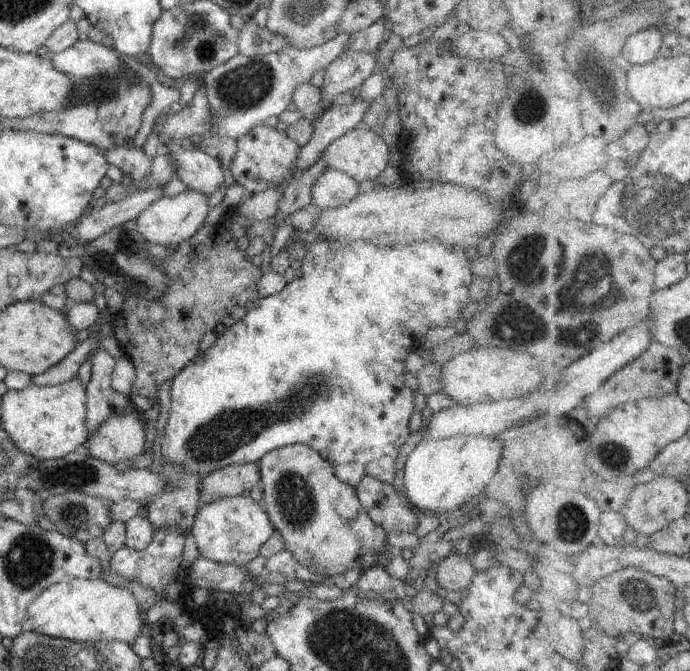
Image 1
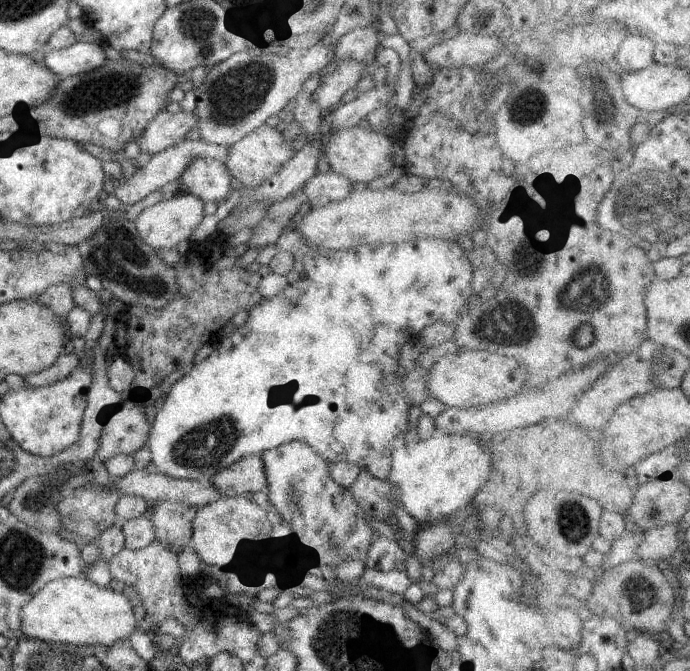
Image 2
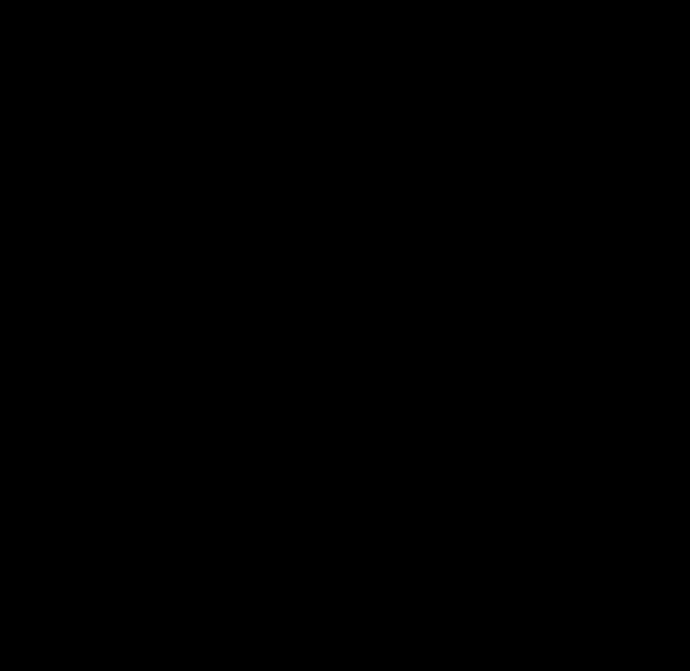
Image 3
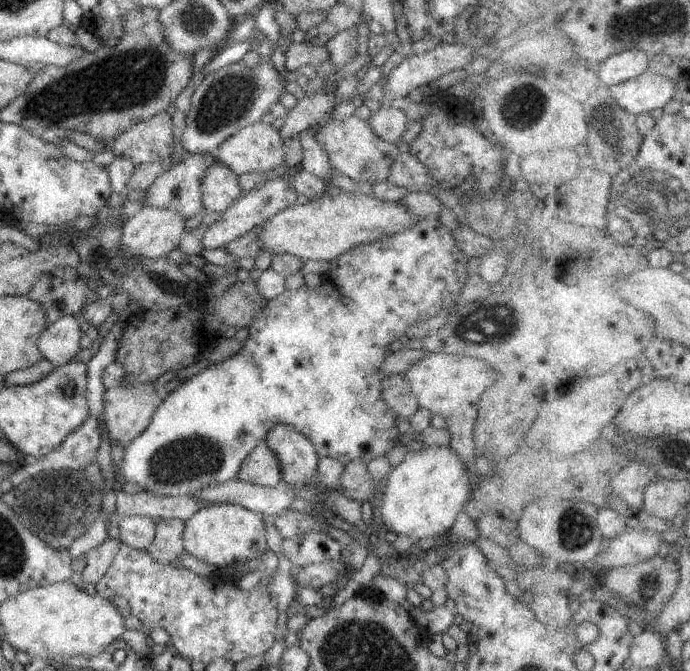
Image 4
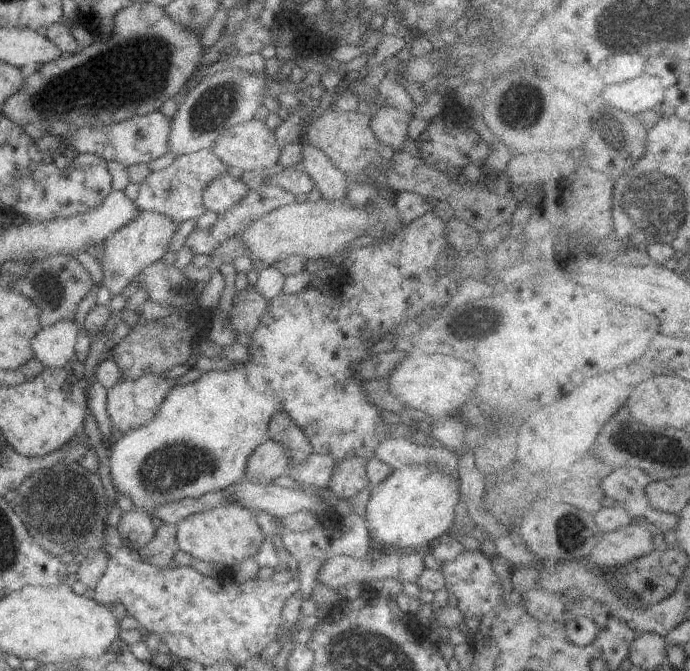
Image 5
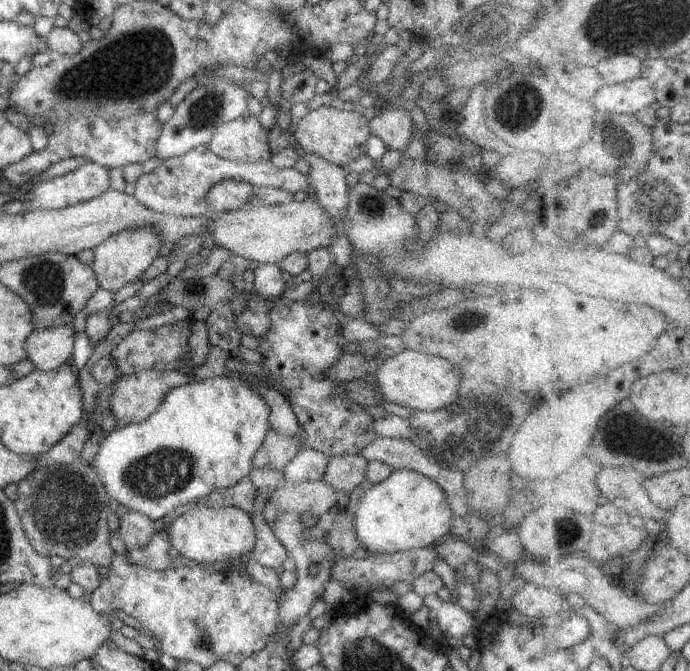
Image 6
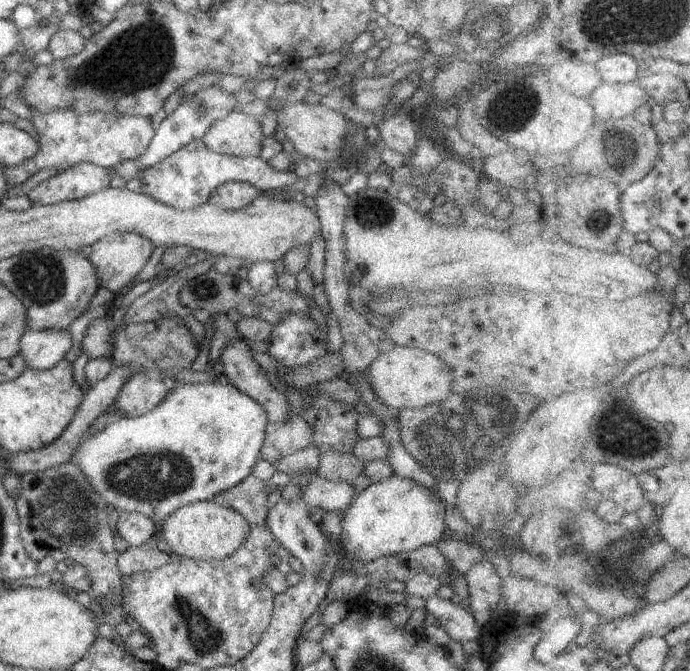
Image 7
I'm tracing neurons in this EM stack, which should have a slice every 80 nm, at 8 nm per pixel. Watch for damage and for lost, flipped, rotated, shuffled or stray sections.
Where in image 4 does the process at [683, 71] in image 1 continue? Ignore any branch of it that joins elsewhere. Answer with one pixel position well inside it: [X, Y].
[650, 92]

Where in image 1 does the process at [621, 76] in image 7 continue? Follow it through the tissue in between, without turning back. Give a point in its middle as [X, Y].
[644, 48]

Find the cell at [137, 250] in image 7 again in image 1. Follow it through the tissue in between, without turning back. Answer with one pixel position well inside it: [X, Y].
[167, 222]

